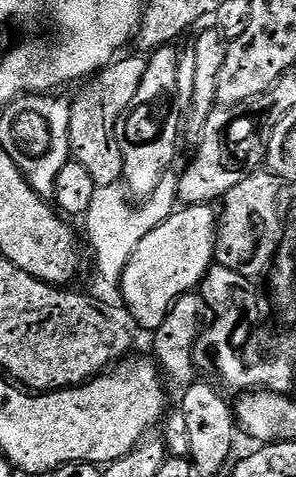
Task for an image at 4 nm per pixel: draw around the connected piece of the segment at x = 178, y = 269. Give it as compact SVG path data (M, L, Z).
M186 205L167 218L131 255L121 276L119 292L132 324L138 330L157 330L167 319L173 305L200 286L210 265L217 238L217 219L213 205Z

